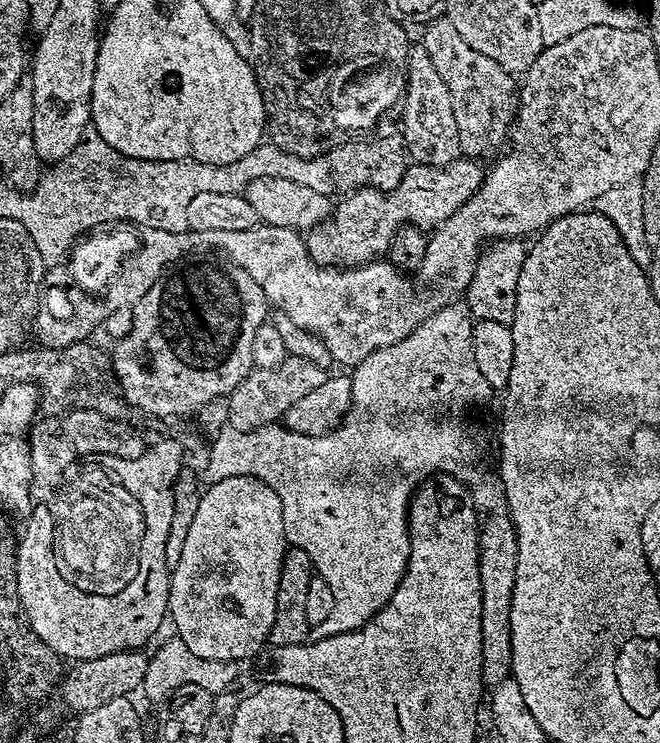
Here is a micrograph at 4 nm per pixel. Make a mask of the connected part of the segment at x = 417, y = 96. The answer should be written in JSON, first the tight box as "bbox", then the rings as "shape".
{"bbox":[402,42,461,166],"shape":[[[420,42],[413,43],[408,50],[408,86],[402,97],[403,108],[402,135],[407,155],[415,163],[446,166],[461,159],[458,122],[454,122],[454,102],[450,102],[450,90],[446,90],[446,82],[442,82],[442,74],[438,74],[434,58],[426,54]]]}

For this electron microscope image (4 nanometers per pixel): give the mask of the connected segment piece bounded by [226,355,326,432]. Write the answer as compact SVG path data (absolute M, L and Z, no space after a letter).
M287 356L283 362L273 368L257 367L251 374L233 390L227 397L228 421L227 427L239 432L258 430L267 424L283 421L286 410L294 406L305 394L310 394L322 386L326 379L325 369L321 365L310 362L306 358Z

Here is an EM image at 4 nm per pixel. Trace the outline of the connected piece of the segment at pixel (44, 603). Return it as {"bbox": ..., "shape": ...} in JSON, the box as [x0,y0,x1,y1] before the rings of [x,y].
{"bbox":[16,510,170,662],"shape":[[[45,510],[37,511],[27,517],[28,529],[22,532],[18,540],[16,550],[16,577],[18,578],[18,594],[22,606],[28,615],[30,626],[50,650],[54,650],[65,661],[79,662],[90,658],[102,658],[106,654],[115,652],[127,652],[140,650],[144,643],[160,628],[160,623],[165,623],[168,616],[168,581],[170,569],[166,562],[166,518],[156,516],[156,526],[152,530],[158,530],[158,534],[152,534],[146,542],[146,551],[142,557],[142,575],[136,583],[132,584],[126,598],[97,599],[94,596],[84,595],[81,591],[69,587],[65,583],[57,568],[54,566],[55,550],[55,520]]]}

